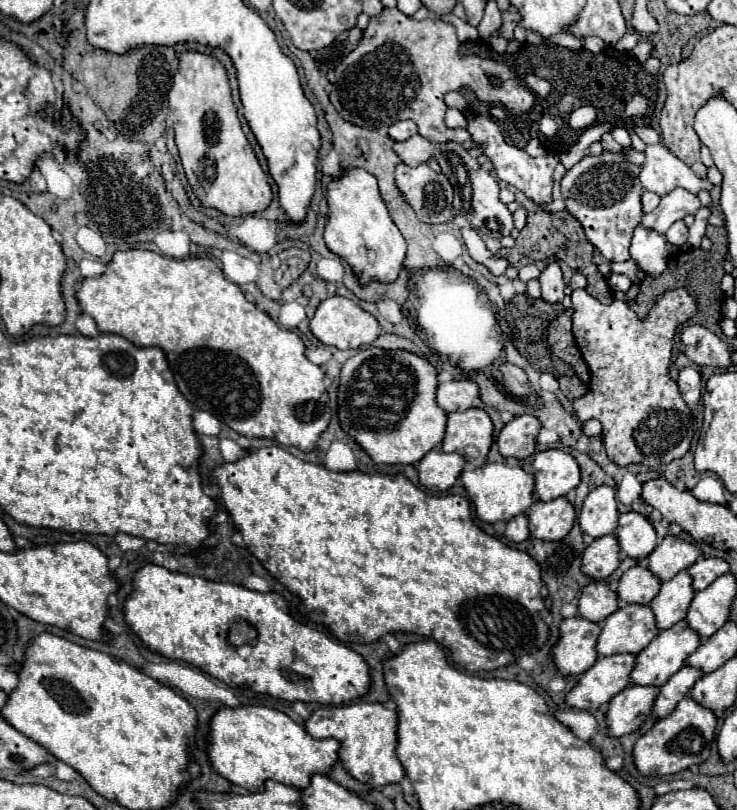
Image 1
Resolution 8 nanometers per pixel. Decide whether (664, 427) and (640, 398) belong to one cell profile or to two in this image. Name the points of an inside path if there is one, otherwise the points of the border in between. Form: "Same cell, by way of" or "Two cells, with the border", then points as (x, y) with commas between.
Same cell, by way of (655, 405)

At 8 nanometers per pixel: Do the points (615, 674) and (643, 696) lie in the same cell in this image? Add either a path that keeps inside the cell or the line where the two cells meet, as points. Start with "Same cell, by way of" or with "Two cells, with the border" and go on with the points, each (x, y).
Two cells, with the border (610, 703), (615, 695), (618, 695), (625, 687), (632, 684)

